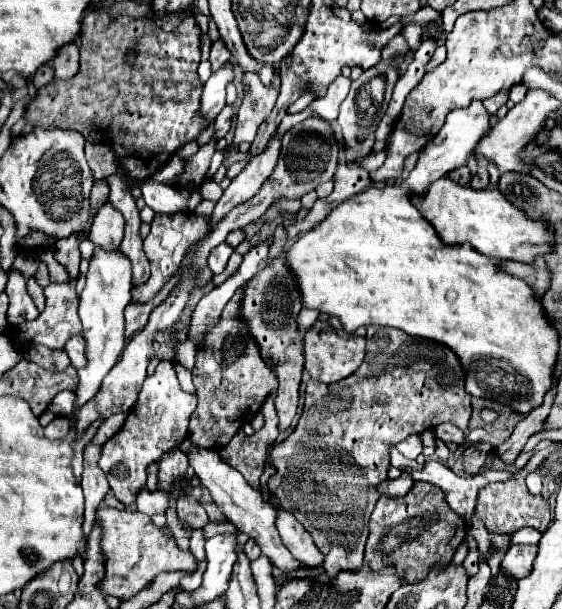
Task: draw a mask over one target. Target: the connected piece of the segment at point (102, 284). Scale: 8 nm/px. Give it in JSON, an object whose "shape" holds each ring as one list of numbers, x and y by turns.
{"shape":[[96,248,94,258,90,260,90,272,86,276,86,286,80,296,80,320,82,320,82,336,86,340,86,358,88,364,78,370,78,388,76,388,76,404,74,408,82,408,88,400,96,396,102,386,104,376,114,368,118,362,120,352,124,350,126,336,124,336,124,308,130,304,132,296,132,270,130,262,124,254,106,252]]}

